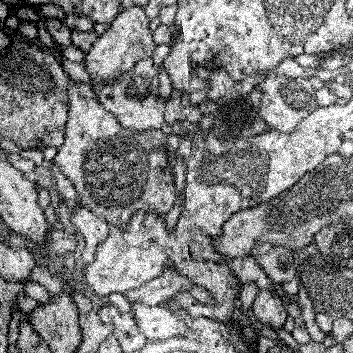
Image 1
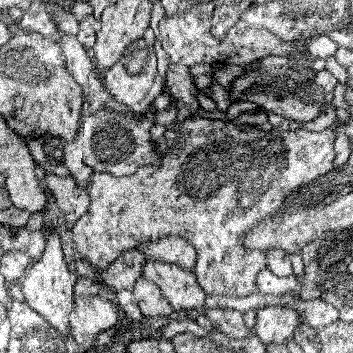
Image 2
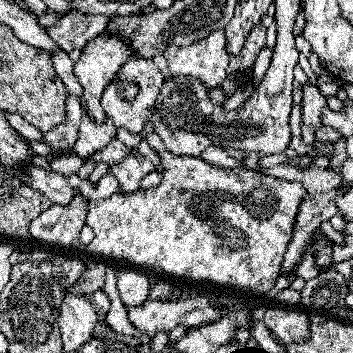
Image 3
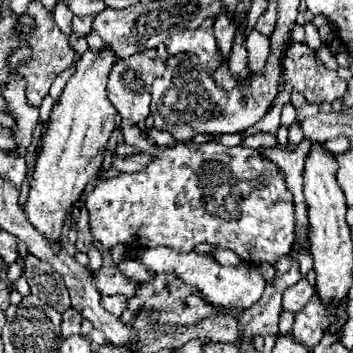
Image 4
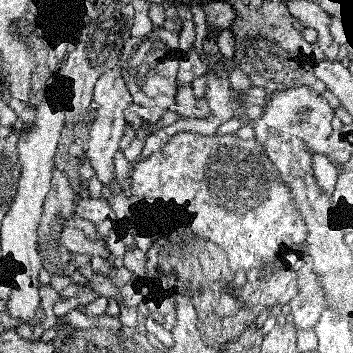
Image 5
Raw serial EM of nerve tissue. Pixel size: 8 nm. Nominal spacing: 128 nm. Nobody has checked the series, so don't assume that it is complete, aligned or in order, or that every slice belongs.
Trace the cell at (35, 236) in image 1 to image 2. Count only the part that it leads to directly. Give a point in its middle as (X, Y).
(10, 154)

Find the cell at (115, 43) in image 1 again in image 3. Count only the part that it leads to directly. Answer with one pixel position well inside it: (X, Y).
(106, 55)

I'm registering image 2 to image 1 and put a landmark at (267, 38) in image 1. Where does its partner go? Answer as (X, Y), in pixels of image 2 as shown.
(268, 46)

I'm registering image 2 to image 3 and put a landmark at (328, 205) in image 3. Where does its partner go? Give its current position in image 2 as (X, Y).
(343, 156)

